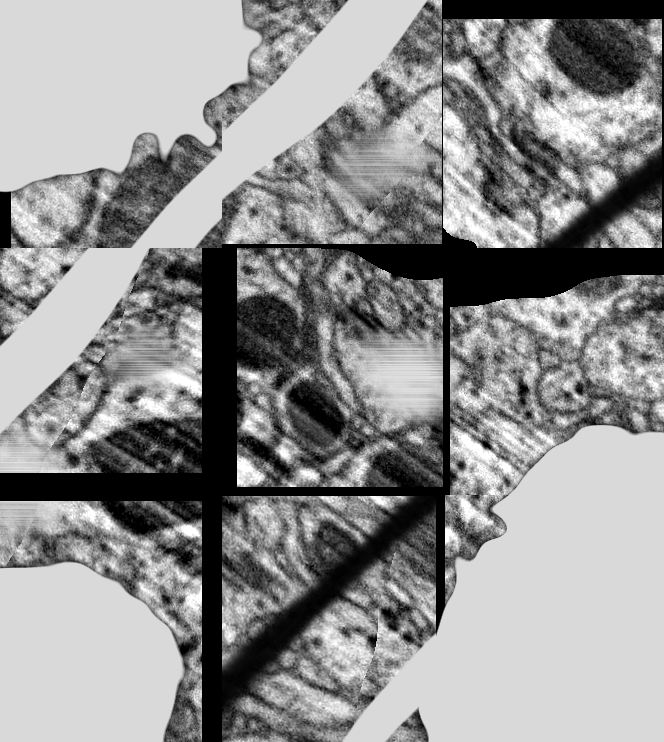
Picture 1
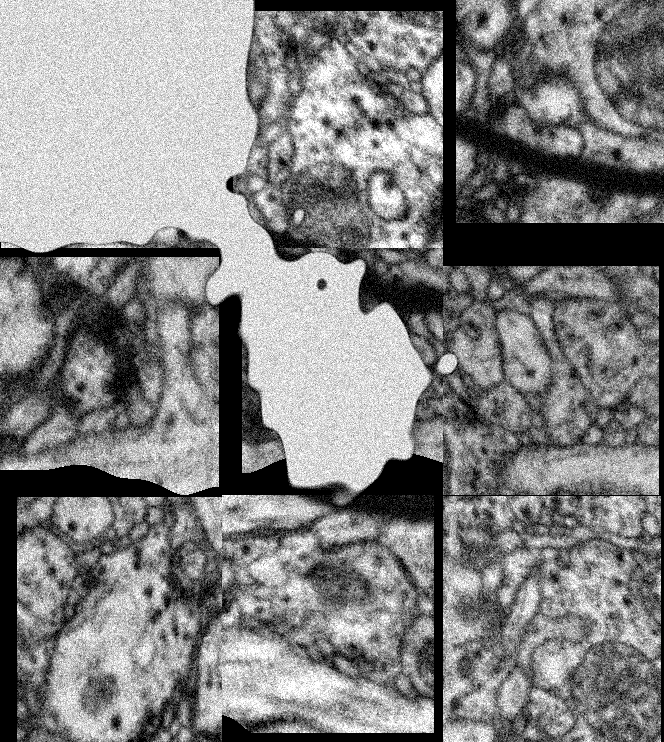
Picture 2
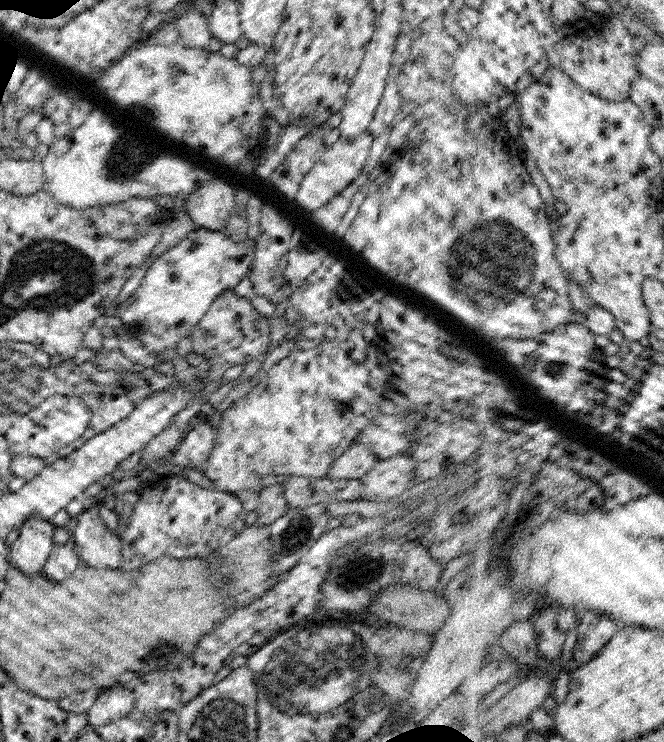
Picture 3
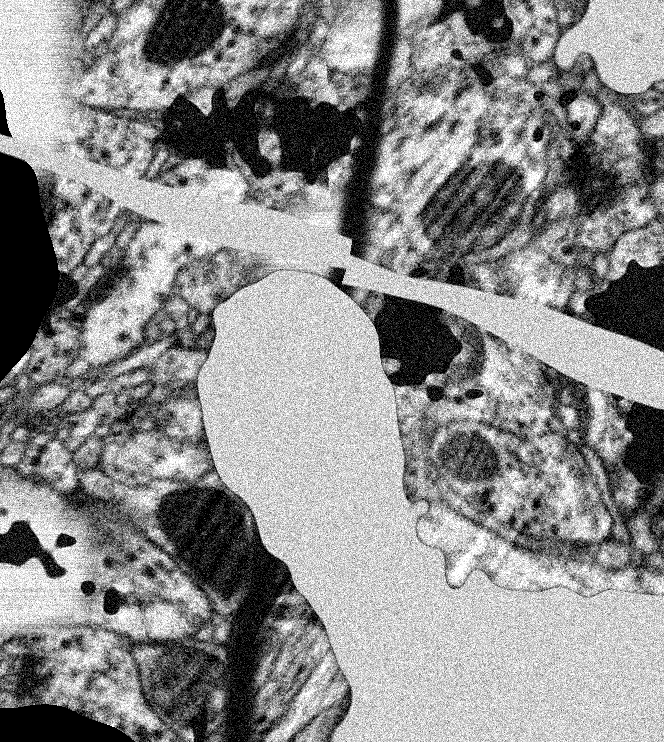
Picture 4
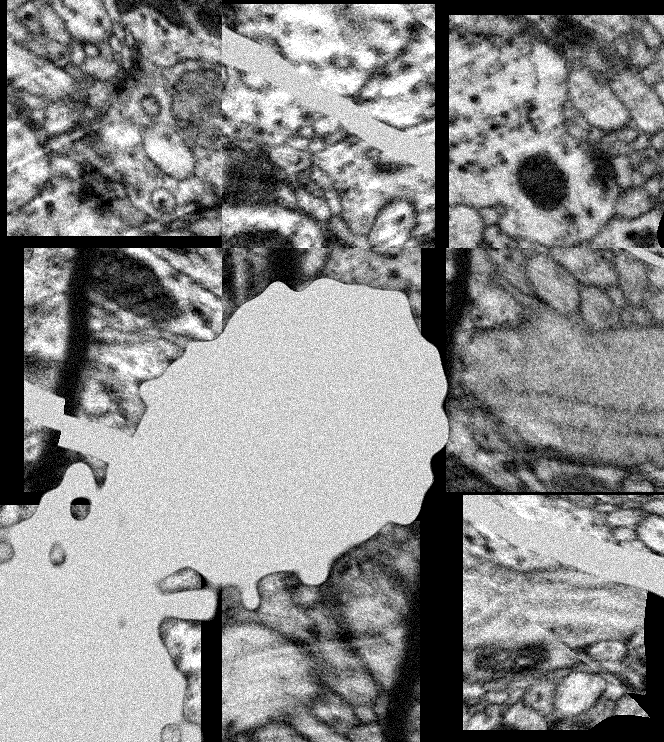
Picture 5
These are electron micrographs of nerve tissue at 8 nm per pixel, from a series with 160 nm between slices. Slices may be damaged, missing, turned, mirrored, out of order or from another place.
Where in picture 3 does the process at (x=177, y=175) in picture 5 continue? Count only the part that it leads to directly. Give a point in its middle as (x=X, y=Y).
(x=56, y=421)

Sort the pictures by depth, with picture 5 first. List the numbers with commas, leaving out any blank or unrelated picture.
5, 3, 4, 2, 1

